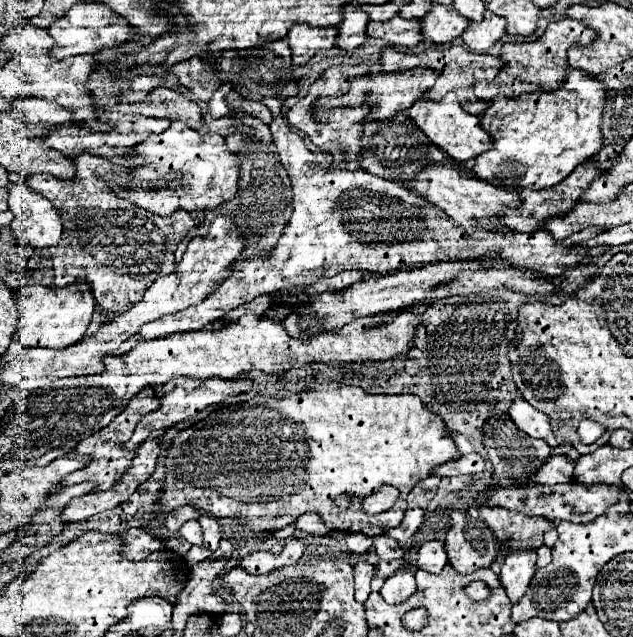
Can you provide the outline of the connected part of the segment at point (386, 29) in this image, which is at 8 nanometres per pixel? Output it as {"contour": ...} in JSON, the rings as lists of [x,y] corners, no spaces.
{"contour":[[[395,16],[393,20],[387,22],[369,22],[367,36],[381,38],[393,46],[405,48],[415,48],[419,42],[423,42],[419,20],[405,20],[401,16]]]}

